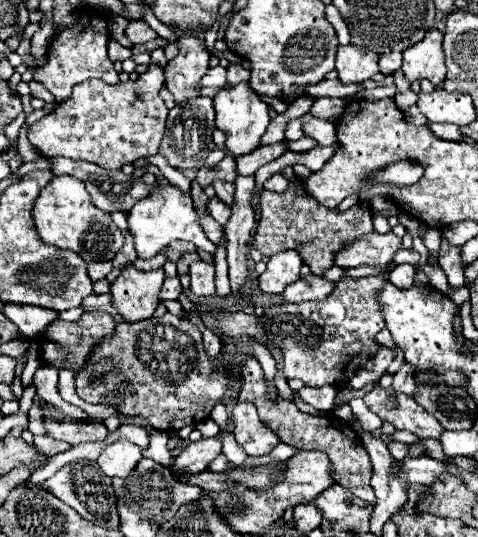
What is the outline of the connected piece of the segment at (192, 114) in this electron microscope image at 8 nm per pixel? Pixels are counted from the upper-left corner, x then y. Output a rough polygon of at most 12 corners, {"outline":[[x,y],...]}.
{"outline":[[213,98],[187,100],[167,116],[159,154],[195,170],[215,148]]}

